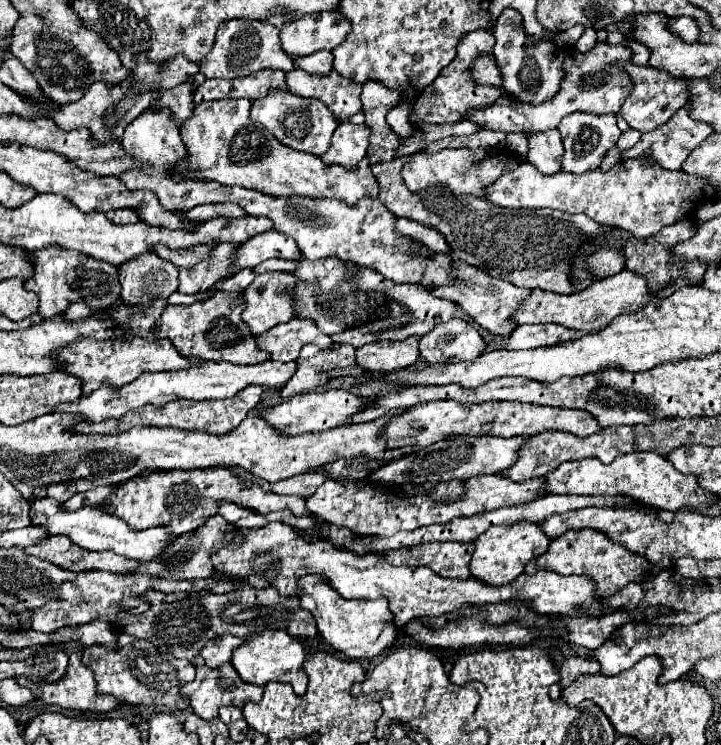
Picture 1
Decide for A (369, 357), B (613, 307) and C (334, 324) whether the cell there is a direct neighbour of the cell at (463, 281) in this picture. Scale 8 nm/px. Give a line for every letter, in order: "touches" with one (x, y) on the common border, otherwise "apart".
A: apart
B: touches (516, 309)
C: touches (443, 298)

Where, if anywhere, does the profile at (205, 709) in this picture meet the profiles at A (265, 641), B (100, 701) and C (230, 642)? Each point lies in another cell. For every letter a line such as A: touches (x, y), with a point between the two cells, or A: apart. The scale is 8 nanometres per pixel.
A: touches (243, 679)
B: apart
C: touches (219, 664)

